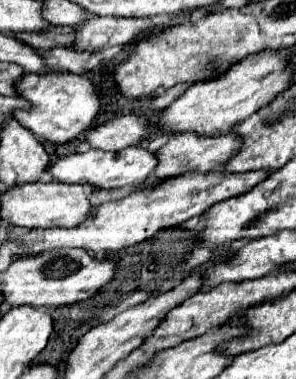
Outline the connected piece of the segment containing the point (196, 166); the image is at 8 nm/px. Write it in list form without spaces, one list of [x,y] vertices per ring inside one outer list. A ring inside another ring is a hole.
[[[182,133],[182,135],[170,137],[168,143],[156,151],[156,157],[160,157],[160,165],[156,165],[156,171],[148,177],[148,183],[158,185],[166,179],[180,177],[188,171],[200,171],[200,173],[212,171],[222,163],[226,163],[232,157],[232,153],[236,153],[238,149],[240,149],[240,141],[232,133],[220,135],[220,137],[200,137],[196,133]]]

